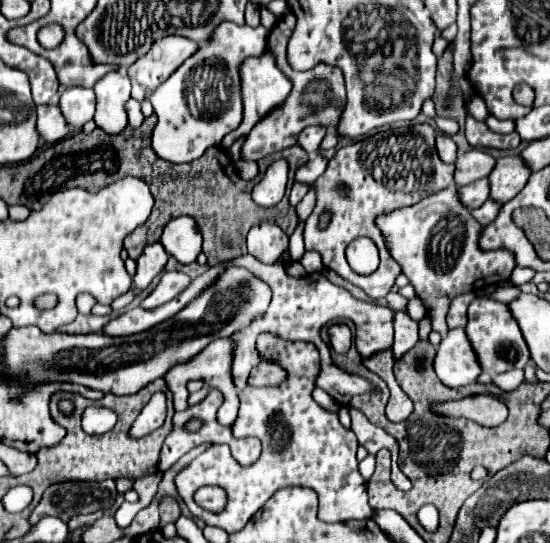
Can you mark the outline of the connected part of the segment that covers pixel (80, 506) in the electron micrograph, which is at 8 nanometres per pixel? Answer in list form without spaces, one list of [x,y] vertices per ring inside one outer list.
[[[112,480],[104,482],[62,482],[50,486],[40,504],[30,514],[30,522],[38,522],[44,516],[56,516],[68,522],[78,514],[94,514],[106,508],[114,508],[116,486]]]

